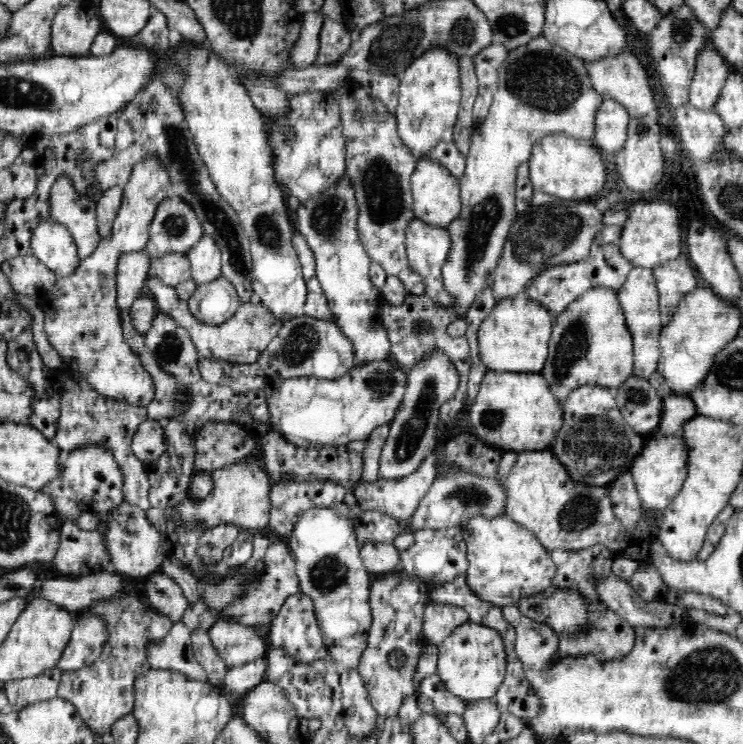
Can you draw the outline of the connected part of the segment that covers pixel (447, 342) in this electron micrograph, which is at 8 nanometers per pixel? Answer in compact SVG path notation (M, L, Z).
M407 294L404 302L398 306L391 303L382 304L381 315L385 321L386 330L389 331L389 339L393 347L393 356L399 366L408 373L412 366L424 358L430 350L439 348L446 353L449 361L454 364L459 374L459 385L456 392L440 407L439 418L442 420L454 420L461 413L463 406L466 404L467 382L471 367L470 362L470 345L468 339L464 337L451 337L447 333L447 326L454 322L455 317L447 310L438 306L432 299L426 295L414 297Z

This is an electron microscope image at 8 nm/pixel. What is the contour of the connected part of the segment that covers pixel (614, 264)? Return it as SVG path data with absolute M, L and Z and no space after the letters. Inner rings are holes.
M619 240L612 244L594 244L587 259L574 262L572 265L556 265L548 268L544 273L538 274L525 291L531 299L542 303L553 318L556 318L572 301L585 294L590 288L605 287L617 292L626 282L627 274L632 269L633 266L620 252Z

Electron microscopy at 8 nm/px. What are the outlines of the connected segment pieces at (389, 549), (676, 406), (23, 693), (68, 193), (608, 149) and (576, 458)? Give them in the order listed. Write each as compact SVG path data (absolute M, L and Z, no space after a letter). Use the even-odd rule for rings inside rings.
M366 542L360 547L360 556L368 572L402 571L401 551L393 543L378 545Z
M676 394L668 395L662 401L661 419L653 435L679 436L683 423L697 415L695 404L689 396Z
M55 667L37 677L2 682L3 691L9 699L9 710L18 712L28 706L57 698L62 673Z
M62 174L52 186L49 203L52 221L70 231L79 260L88 258L101 240L96 223L97 201L76 191L70 176Z
M603 99L596 111L592 143L608 161L624 147L629 118L626 108L614 99Z
M582 385L570 393L562 407L562 424L550 451L566 467L574 482L608 487L629 472L646 437L637 434L625 422L613 390L598 385Z

